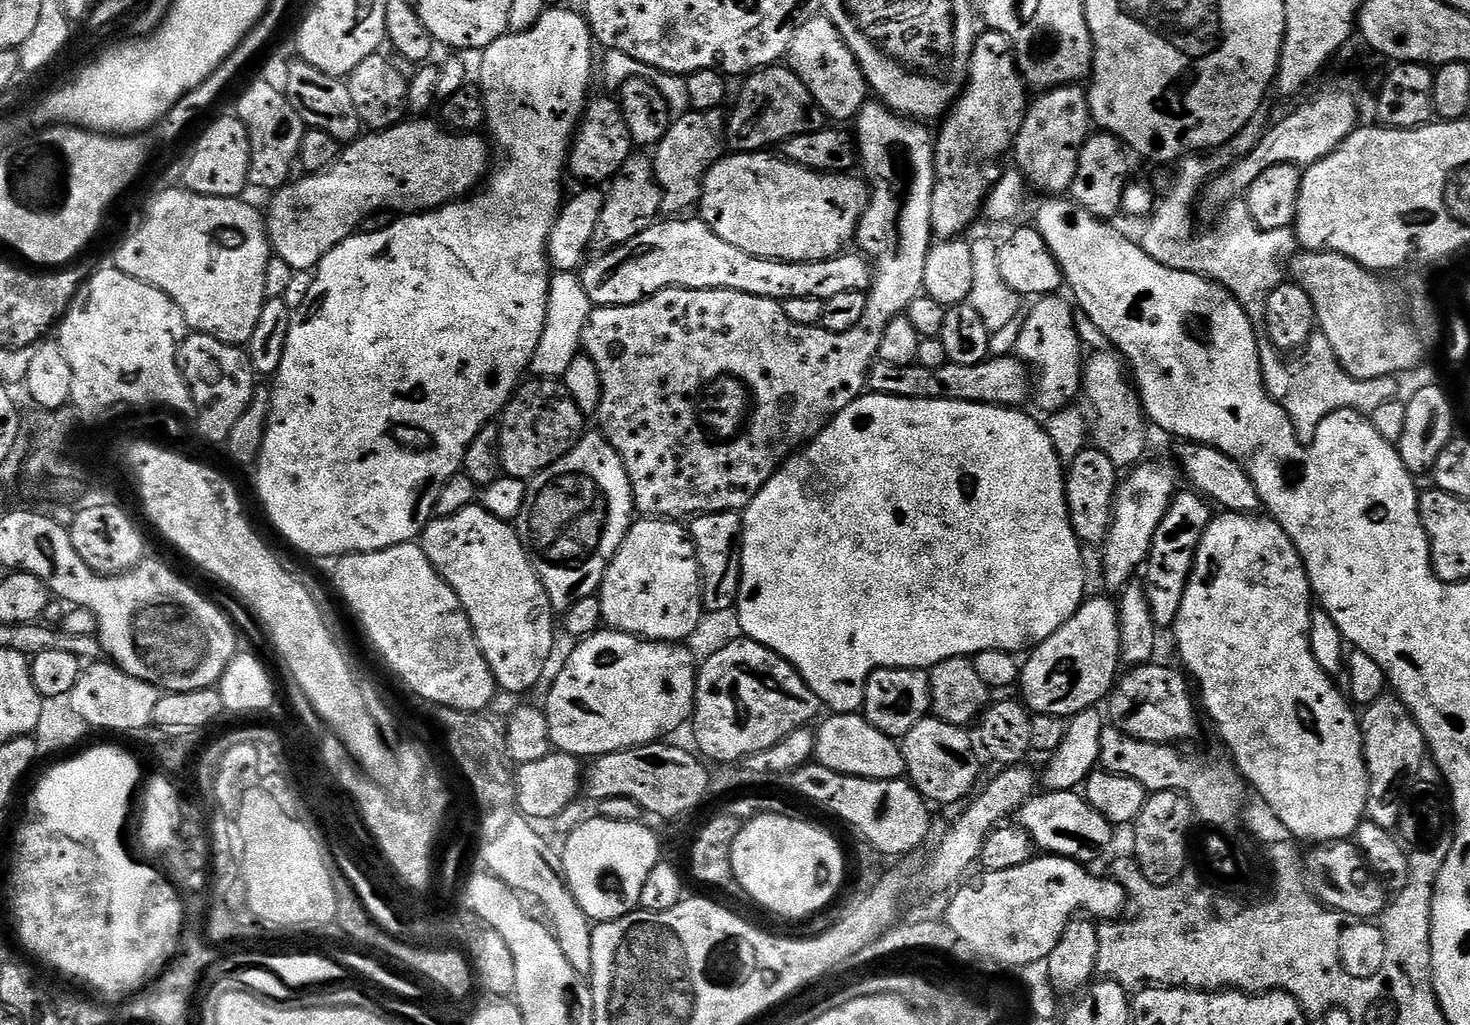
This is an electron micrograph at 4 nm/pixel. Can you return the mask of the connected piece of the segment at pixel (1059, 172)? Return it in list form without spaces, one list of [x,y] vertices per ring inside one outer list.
[[[1067,84],[1065,88],[1049,88],[1041,91],[1040,96],[1031,101],[1027,112],[1024,114],[1024,121],[1016,135],[1014,153],[1016,152],[1015,167],[1023,172],[1025,177],[1033,185],[1038,187],[1052,198],[1060,198],[1071,189],[1074,182],[1074,174],[1078,174],[1078,158],[1082,146],[1088,141],[1088,137],[1094,128],[1092,111],[1088,105],[1088,94],[1083,87]]]

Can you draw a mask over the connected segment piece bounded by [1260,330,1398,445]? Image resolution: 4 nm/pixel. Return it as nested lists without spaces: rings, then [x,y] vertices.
[[[1319,330],[1313,332],[1307,344],[1295,354],[1287,356],[1276,350],[1265,351],[1260,357],[1260,368],[1264,372],[1264,388],[1272,400],[1286,410],[1303,445],[1312,443],[1318,426],[1330,414],[1347,408],[1371,414],[1382,406],[1382,402],[1390,402],[1398,396],[1395,375],[1379,376],[1373,380],[1359,380],[1350,375],[1338,362],[1330,338]]]

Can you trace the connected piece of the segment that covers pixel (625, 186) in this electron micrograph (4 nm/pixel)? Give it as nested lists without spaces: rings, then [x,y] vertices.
[[[639,154],[629,156],[628,161],[607,185],[602,214],[598,218],[598,226],[594,226],[591,251],[603,254],[630,242],[630,238],[642,234],[642,230],[646,230],[654,223],[659,217],[656,215],[662,212],[663,203],[664,194],[660,190],[660,183],[656,181],[653,161]]]

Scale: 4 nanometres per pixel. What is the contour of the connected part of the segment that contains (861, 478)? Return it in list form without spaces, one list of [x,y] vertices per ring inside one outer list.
[[[865,394],[858,397],[846,410],[838,412],[834,419],[817,434],[813,440],[808,441],[803,448],[795,454],[788,457],[781,464],[780,469],[771,476],[758,490],[747,508],[742,513],[742,535],[740,538],[740,593],[736,599],[734,616],[740,619],[740,628],[747,639],[758,642],[774,654],[781,656],[794,670],[798,670],[800,677],[814,690],[814,694],[820,699],[821,705],[832,714],[841,712],[859,713],[864,706],[864,685],[868,682],[868,676],[874,670],[879,668],[919,668],[921,670],[930,670],[938,662],[946,662],[946,658],[955,656],[967,656],[969,658],[977,656],[980,652],[986,650],[1002,650],[1013,654],[1024,654],[1029,650],[1036,648],[1054,630],[1058,630],[1064,623],[1072,617],[1081,604],[1086,599],[1084,593],[1084,556],[1080,539],[1074,534],[1072,523],[1068,517],[1068,503],[1064,493],[1065,469],[1062,467],[1062,461],[1055,447],[1051,444],[1051,439],[1045,432],[1045,425],[1034,417],[1027,416],[1024,410],[1016,406],[1001,406],[998,404],[975,404],[965,400],[915,400],[905,396],[881,396],[879,394]]]

